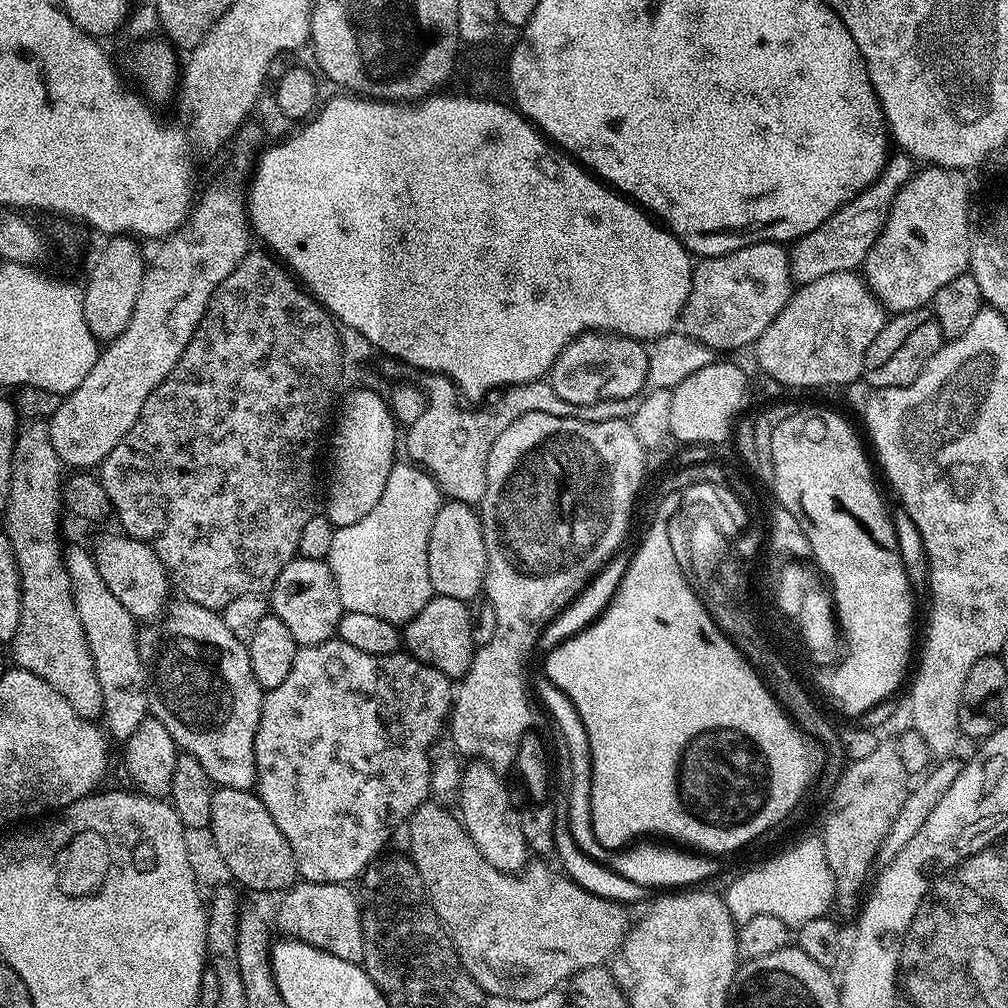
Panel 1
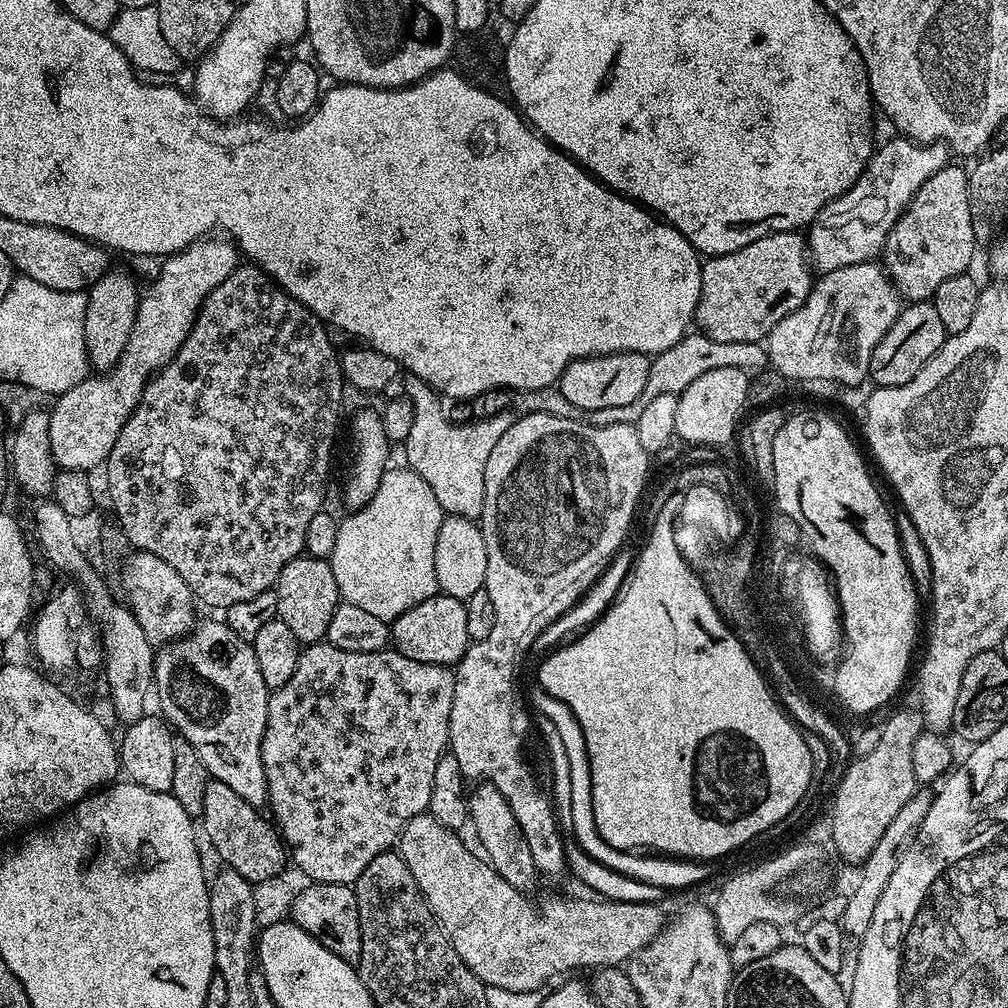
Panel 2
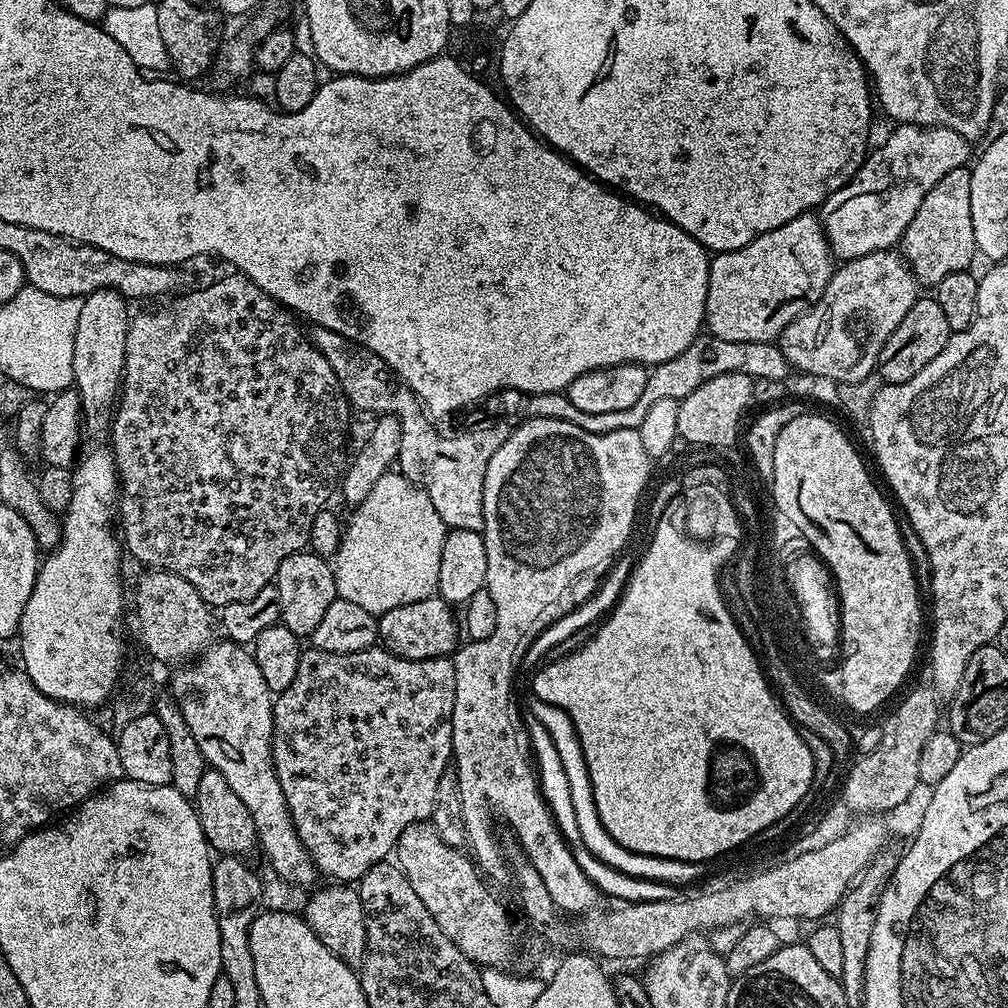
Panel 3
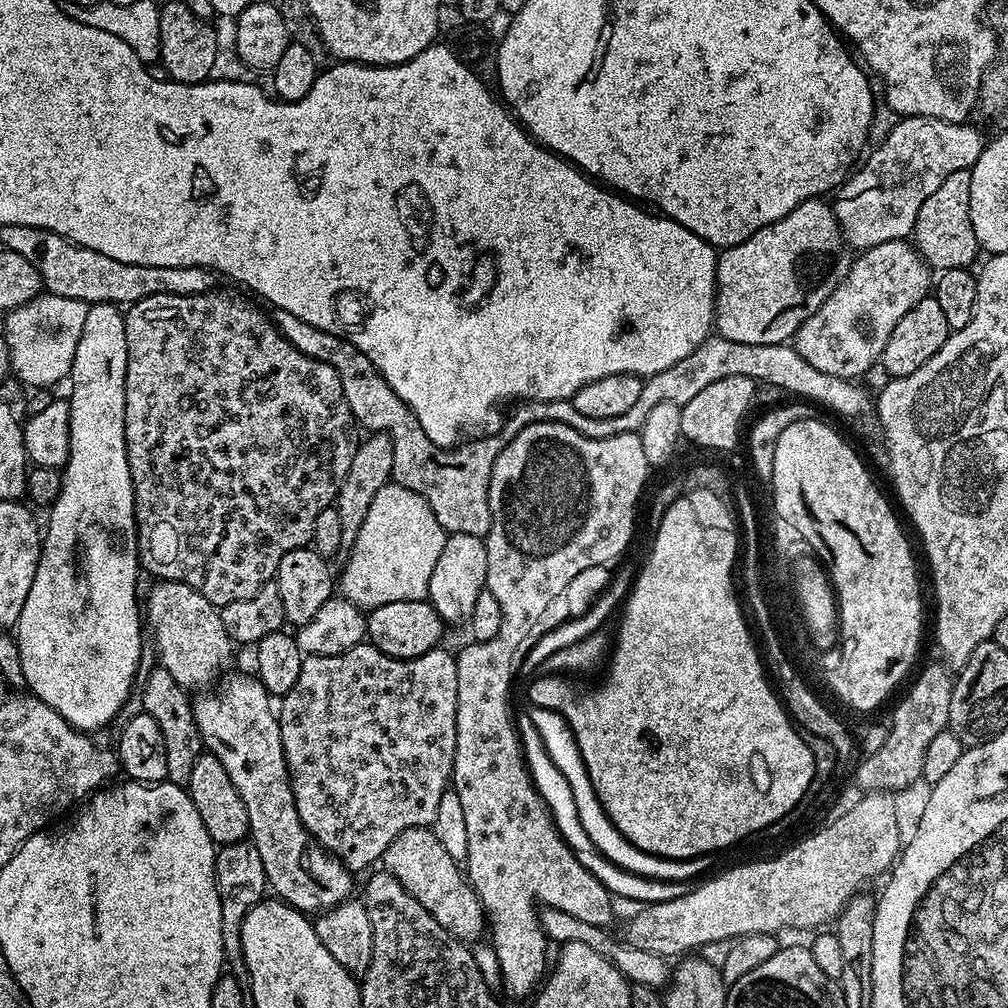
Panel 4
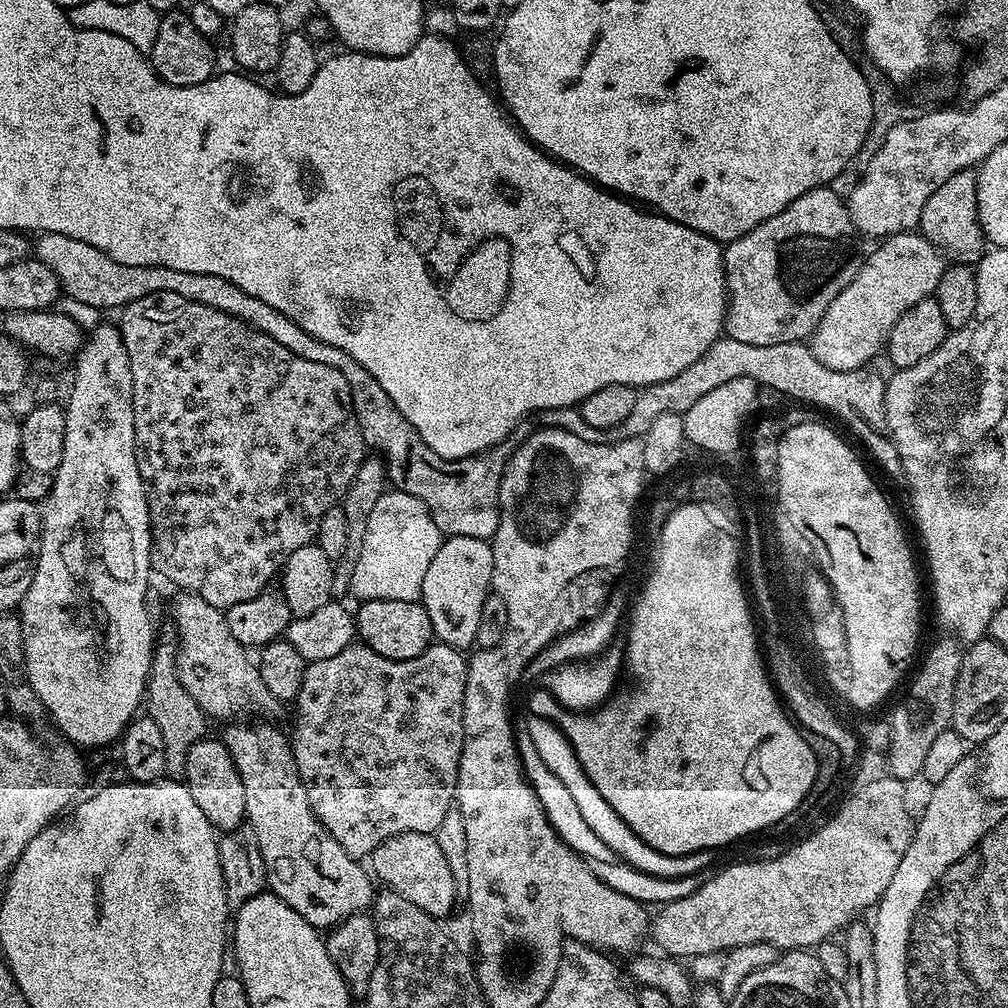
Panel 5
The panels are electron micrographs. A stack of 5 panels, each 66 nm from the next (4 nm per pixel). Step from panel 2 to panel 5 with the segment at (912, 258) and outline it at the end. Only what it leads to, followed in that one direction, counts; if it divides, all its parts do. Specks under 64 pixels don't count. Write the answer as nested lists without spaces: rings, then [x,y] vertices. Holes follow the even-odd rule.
[[[969,170],[946,178],[922,206],[919,231],[951,263],[975,266],[980,263],[986,251],[984,231],[980,229],[978,218],[978,190],[976,189],[976,172]]]

